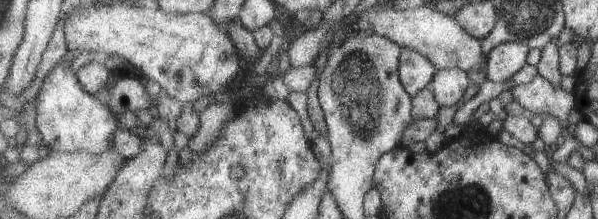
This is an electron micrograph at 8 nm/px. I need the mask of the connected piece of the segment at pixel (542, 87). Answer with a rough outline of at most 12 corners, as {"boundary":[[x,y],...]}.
{"boundary":[[537,74],[512,87],[515,107],[525,113],[569,120],[577,98]]}

